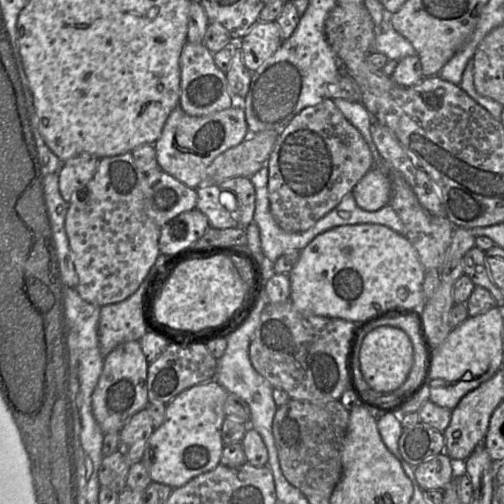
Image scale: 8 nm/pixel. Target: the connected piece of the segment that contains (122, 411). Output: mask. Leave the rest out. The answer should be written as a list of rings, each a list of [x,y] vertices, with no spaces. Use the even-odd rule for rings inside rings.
[[[139,341],[119,344],[105,358],[101,375],[92,394],[92,410],[103,433],[120,432],[130,418],[147,408],[148,361]]]

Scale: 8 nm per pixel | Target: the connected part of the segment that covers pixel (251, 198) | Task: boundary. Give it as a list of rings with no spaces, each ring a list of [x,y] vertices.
[[[237,176],[224,180],[219,184],[224,191],[232,192],[236,196],[236,210],[231,212],[239,226],[246,228],[253,222],[256,193],[254,185],[248,177]]]

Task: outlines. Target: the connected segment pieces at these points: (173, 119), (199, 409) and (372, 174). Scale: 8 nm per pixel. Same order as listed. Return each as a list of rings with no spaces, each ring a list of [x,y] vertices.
[[[240,103],[207,116],[188,115],[179,105],[170,113],[158,140],[154,143],[159,168],[190,188],[204,185],[204,172],[224,151],[250,135],[245,111]]]
[[[212,379],[185,389],[166,404],[164,421],[159,428],[154,429],[142,458],[152,481],[175,489],[185,485],[192,478],[213,470],[220,463],[224,448],[221,429],[226,417],[224,403],[227,395],[228,391]]]
[[[374,166],[353,188],[357,205],[366,211],[377,211],[391,199],[392,187],[388,176],[388,166]]]

